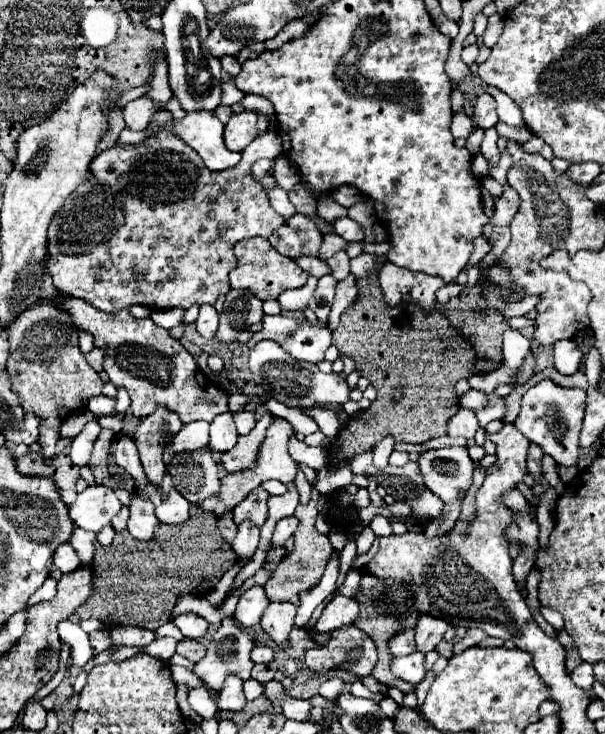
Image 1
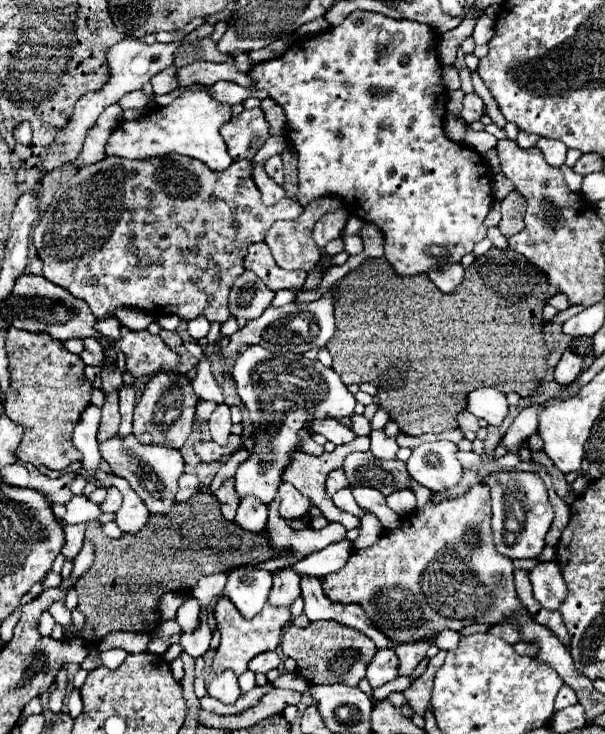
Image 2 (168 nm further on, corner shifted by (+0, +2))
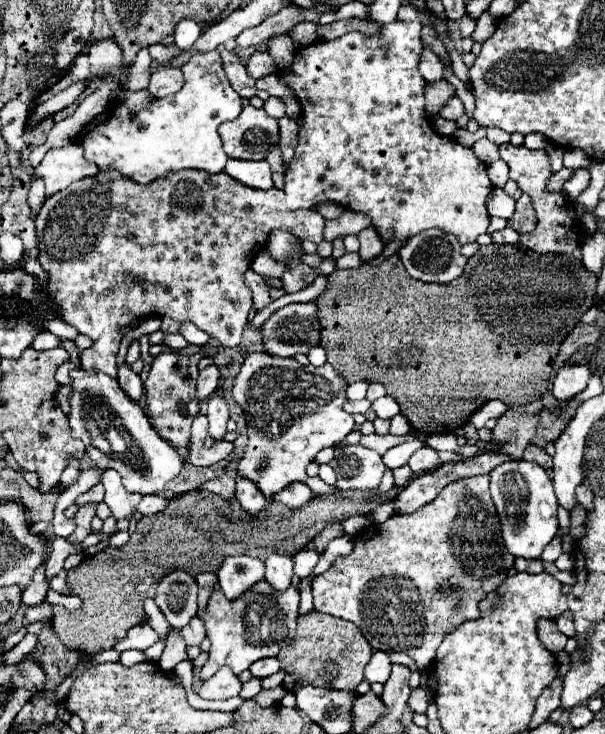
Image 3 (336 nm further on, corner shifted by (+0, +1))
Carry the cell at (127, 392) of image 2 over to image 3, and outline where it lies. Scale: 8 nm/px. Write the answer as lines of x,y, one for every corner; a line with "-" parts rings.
128,363
118,367
118,381
120,381
120,387
124,389
124,393
128,393
128,397
132,397
132,401
140,401
140,397
142,397
142,379
140,379
140,375
136,375
128,367

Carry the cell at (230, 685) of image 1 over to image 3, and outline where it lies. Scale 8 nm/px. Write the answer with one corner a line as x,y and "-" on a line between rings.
222,667
218,669
216,675
212,675
210,679
206,679
200,687
200,697
202,699
230,699
236,697
242,689
242,683
238,681
238,677
232,673
232,669

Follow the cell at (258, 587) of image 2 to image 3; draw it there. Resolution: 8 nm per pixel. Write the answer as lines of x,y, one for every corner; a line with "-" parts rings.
226,557
222,567
218,569
218,583
222,593
232,601
236,597
242,597
252,585
260,583
264,579
264,563
248,557

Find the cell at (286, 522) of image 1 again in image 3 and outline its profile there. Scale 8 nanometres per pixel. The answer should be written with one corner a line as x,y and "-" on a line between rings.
292,483
292,485
284,487
274,499
280,501
282,505
288,505
290,509
298,509
300,505
304,505
312,499
312,491
304,483

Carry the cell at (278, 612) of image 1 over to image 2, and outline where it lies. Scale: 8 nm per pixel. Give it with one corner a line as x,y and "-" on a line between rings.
282,568
274,572
274,586
270,590
268,602
272,606
292,606
300,596
300,576
294,568

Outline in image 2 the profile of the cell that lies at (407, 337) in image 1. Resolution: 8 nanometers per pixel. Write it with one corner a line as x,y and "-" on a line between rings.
490,248
486,254
478,256
472,266
466,268
466,274
464,274
464,280
460,282
460,286
450,292
450,294
442,294
434,284
432,280
428,280
428,276
424,274
414,274
414,276
400,276
392,264
388,264
388,260
384,258
374,258
374,260
368,260
364,262
360,268
348,272
340,282
338,282
338,288
334,292
334,318
336,318
336,332
334,336
328,340
326,348
328,352
332,354
334,358
334,364
332,368
342,376
342,382
370,382
378,388
378,398
380,398
380,406
388,410
390,418
396,420
400,424
400,430
406,432
408,436
420,436
424,432
434,432
434,434
440,434
444,430
454,430
458,428
458,422
456,422
456,416
460,412
466,410
466,400
468,400
468,394
480,386
492,386
492,388
500,388
500,392
508,394
508,392
516,392
518,396
526,398
526,396
532,396
534,390
538,388
538,384
542,382
546,370
548,370
548,346
544,342
544,324
546,324
546,318
542,316
542,308
548,304
548,300
558,294
560,290
552,284
548,284
548,278
542,270
538,270
534,264
530,264
522,254
506,248
506,250
500,250
500,248

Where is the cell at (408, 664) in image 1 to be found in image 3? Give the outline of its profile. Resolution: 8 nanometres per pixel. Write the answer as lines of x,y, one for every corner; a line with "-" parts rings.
374,651
372,659
368,661
366,665
366,671
364,671
364,679
368,683
386,683
386,679
390,677
390,669
392,669
392,661
388,657
388,653
384,651

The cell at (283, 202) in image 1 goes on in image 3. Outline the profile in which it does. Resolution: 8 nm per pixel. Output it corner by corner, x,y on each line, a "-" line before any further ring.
230,159
224,167
224,171
232,177
236,177
240,183
268,191
272,189
272,175
270,175
270,165
268,161
240,161
240,159

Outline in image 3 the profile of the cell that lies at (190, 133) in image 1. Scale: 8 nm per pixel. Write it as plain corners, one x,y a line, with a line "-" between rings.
218,51
194,53
182,67
184,87
170,97
156,99
148,109
132,115
126,107
114,103
80,135
84,155
100,169
118,169
138,183
152,183
168,171
204,169
220,173
228,161
218,135
218,125
236,119
242,111
240,95
232,89

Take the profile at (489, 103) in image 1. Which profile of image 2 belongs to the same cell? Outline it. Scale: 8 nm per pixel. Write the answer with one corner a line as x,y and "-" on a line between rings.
466,94
464,96
464,102
462,102
462,112
460,112
460,118
466,120
466,122
474,122
482,116
482,110
484,110
484,102
478,94

